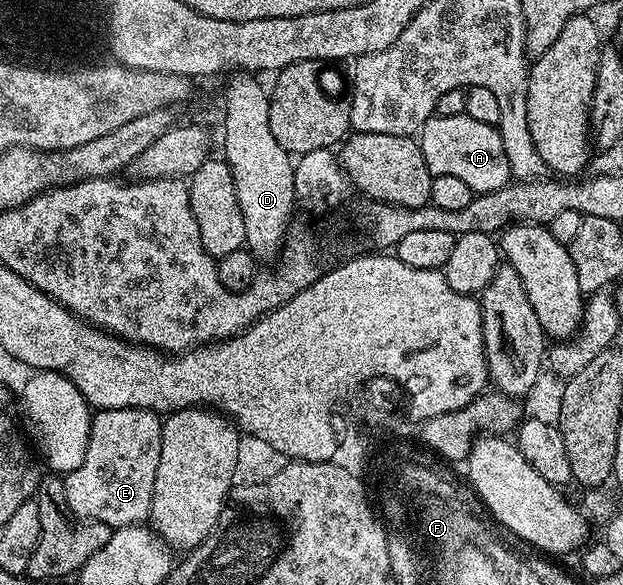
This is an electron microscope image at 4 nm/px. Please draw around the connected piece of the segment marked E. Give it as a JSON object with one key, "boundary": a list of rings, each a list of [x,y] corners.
{"boundary":[[[106,408],[93,415],[86,458],[78,470],[63,477],[68,510],[73,516],[109,524],[114,530],[131,524],[143,525],[151,517],[154,478],[162,450],[161,423],[161,417],[147,408]]]}

